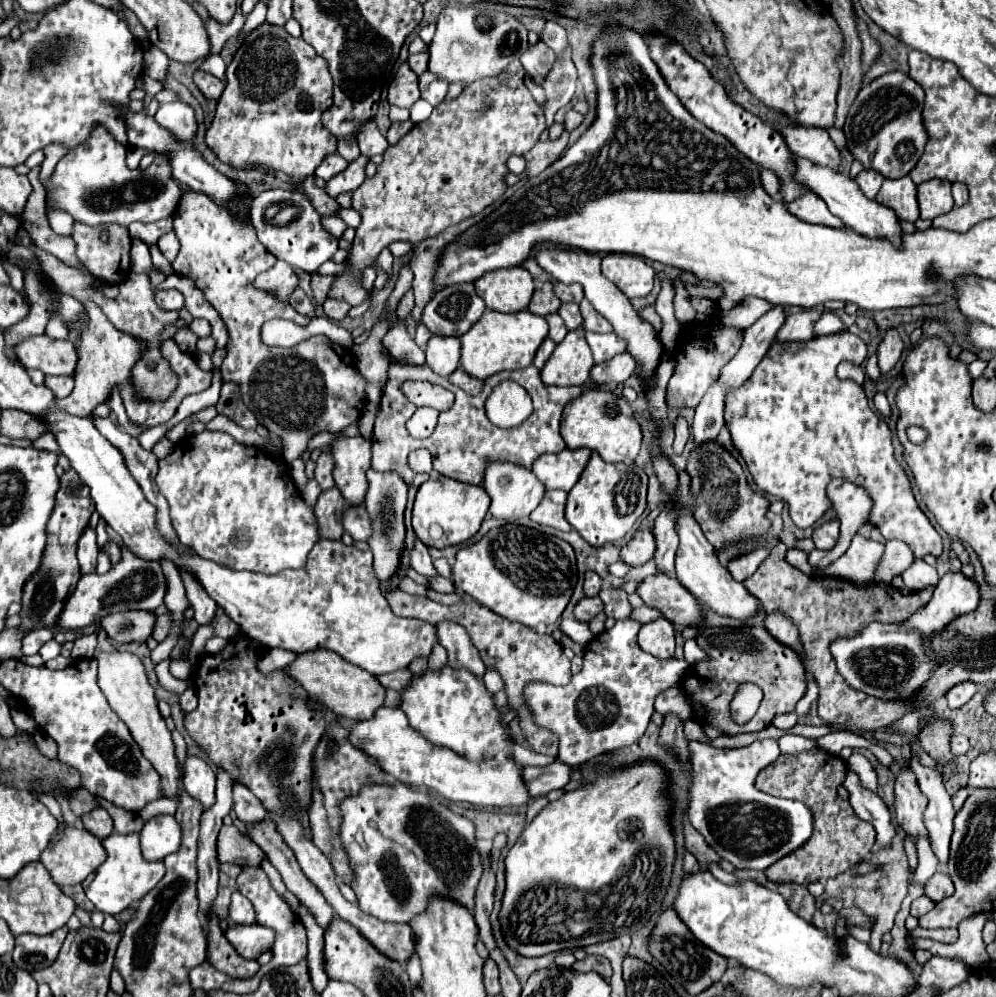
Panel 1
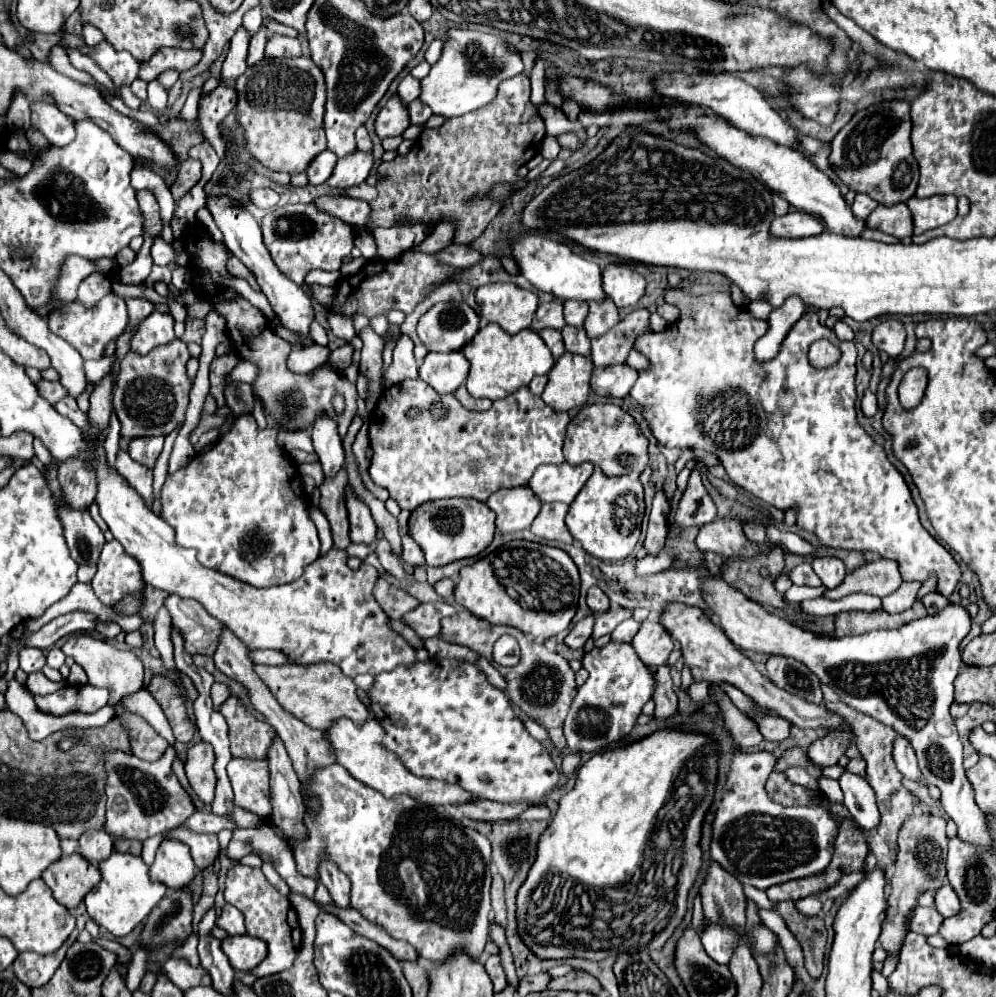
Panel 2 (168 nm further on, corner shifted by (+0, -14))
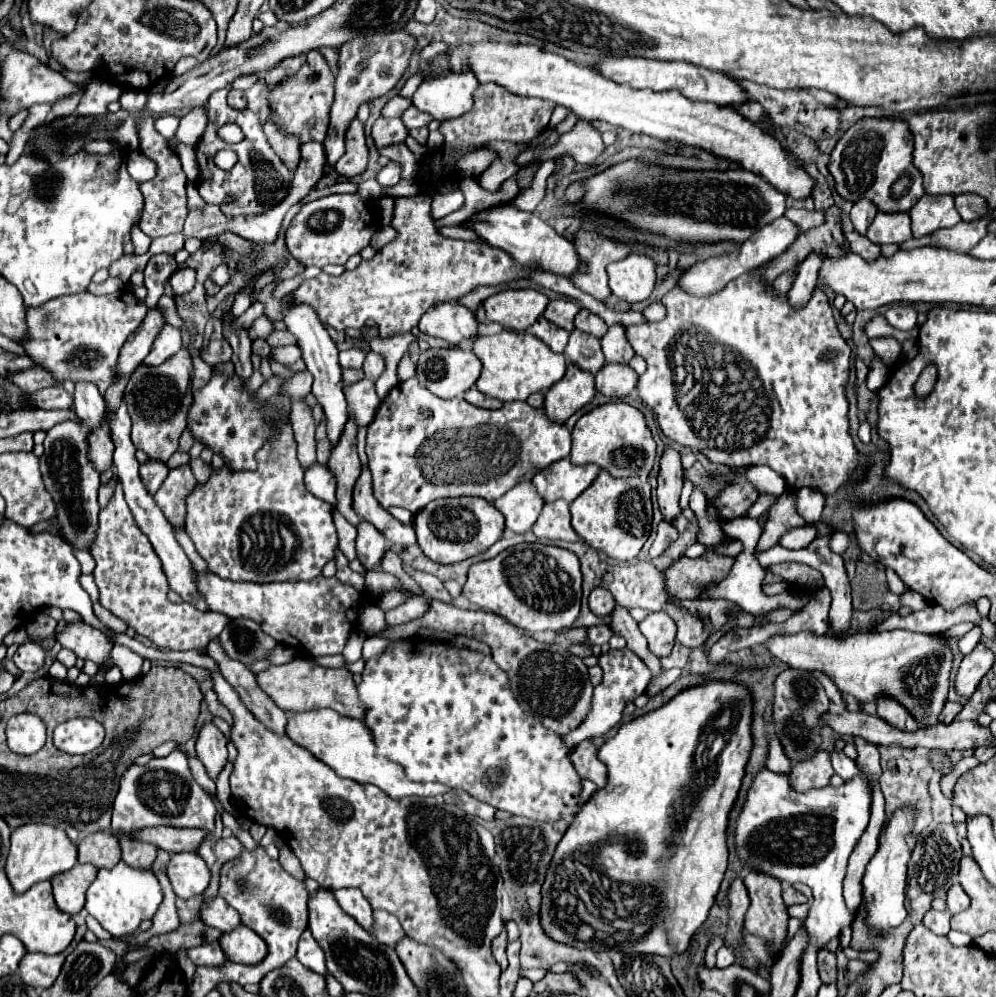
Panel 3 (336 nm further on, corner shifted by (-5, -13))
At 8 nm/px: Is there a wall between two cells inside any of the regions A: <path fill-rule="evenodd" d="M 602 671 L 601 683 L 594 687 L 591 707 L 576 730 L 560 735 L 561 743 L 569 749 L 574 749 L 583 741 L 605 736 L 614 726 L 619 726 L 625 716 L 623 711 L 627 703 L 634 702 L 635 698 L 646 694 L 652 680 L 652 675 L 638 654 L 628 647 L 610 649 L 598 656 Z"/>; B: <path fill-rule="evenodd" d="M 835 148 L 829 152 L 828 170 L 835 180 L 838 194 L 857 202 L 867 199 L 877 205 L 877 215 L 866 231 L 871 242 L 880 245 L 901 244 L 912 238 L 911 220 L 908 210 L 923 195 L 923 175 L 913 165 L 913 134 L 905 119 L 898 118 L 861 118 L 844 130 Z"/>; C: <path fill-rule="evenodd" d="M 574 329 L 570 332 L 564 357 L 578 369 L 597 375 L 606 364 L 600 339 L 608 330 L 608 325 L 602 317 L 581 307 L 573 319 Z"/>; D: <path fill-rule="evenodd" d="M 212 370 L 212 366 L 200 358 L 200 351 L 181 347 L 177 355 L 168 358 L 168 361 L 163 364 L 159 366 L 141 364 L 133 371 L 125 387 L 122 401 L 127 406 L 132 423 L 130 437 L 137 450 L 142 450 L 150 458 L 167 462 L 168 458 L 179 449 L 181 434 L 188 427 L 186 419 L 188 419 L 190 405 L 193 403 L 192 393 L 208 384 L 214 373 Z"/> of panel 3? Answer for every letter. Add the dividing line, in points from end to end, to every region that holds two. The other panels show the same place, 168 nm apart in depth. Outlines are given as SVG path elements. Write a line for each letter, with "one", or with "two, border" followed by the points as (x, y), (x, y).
A: one
B: two, border (878, 211), (893, 212), (907, 212)
C: two, border (574, 329), (587, 331), (599, 339)
D: two, border (189, 349), (193, 367), (189, 389), (192, 392)

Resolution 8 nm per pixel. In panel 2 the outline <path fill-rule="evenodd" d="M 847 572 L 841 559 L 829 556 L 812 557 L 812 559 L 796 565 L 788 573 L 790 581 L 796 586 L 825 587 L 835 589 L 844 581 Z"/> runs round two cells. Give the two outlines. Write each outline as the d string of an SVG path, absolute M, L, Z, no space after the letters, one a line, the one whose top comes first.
M829 556L812 557L810 559L818 581L823 583L825 590L839 587L847 575L844 563L841 559Z
M810 560L796 565L792 571L788 573L790 581L796 586L822 587L823 583L818 581L817 575Z

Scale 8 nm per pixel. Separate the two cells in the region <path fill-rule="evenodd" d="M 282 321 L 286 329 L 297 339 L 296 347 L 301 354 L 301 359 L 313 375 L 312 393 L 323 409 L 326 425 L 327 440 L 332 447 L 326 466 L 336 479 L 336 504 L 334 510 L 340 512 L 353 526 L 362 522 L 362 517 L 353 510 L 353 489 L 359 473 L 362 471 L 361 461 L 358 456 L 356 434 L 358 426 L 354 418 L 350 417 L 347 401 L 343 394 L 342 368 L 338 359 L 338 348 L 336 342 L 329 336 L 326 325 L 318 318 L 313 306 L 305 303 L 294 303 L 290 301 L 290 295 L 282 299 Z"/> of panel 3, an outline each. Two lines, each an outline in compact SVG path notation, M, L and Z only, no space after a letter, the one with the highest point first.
M290 295L282 299L282 321L286 329L297 339L296 347L299 348L301 359L305 361L306 370L313 375L313 397L316 398L325 413L323 421L326 425L327 440L330 442L330 447L334 447L341 439L342 430L350 418L347 401L342 391L344 383L336 342L329 336L326 325L318 318L313 306L294 303L290 301Z
M350 417L342 430L341 439L332 447L326 466L336 479L336 504L334 510L340 512L353 526L362 522L362 517L353 510L353 489L359 473L362 471L358 456L356 434L358 426Z

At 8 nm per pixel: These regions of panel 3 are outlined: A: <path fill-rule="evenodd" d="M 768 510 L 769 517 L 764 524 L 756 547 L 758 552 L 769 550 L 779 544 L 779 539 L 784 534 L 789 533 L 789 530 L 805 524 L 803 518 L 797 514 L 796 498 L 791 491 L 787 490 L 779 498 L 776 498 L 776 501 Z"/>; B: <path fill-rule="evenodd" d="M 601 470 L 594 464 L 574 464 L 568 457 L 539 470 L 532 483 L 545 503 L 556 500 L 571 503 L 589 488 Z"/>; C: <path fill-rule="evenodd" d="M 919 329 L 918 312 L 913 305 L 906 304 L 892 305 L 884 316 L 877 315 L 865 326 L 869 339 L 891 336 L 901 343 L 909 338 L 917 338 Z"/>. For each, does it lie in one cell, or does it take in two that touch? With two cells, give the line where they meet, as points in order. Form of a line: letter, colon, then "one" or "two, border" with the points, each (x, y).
A: one
B: one
C: two, border (884, 316), (884, 320), (898, 330), (909, 331), (917, 327)

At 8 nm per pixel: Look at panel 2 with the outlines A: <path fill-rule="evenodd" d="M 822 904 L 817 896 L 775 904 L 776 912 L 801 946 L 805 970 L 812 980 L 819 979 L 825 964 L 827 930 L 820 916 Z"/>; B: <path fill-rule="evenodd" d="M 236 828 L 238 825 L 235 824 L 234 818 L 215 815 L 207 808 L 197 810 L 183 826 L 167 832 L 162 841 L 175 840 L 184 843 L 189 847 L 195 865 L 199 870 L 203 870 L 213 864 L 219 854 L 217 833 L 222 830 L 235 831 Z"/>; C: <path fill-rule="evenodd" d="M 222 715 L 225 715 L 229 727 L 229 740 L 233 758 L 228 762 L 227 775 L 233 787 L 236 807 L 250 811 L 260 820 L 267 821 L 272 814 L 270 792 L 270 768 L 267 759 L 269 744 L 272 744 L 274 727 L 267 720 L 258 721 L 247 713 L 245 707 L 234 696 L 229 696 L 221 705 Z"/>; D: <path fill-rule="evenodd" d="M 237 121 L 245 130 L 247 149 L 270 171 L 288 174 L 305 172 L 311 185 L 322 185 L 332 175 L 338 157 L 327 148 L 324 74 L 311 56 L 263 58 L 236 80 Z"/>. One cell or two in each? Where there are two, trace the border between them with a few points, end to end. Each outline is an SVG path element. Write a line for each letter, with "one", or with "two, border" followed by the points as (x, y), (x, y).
A: two, border (794, 902), (793, 904), (802, 914), (813, 915), (816, 913), (819, 915)
B: two, border (182, 826), (190, 827), (196, 831), (207, 831), (216, 834)
C: two, border (233, 758), (250, 758), (266, 758)
D: two, border (326, 148), (318, 152), (311, 159), (304, 169), (305, 171)

